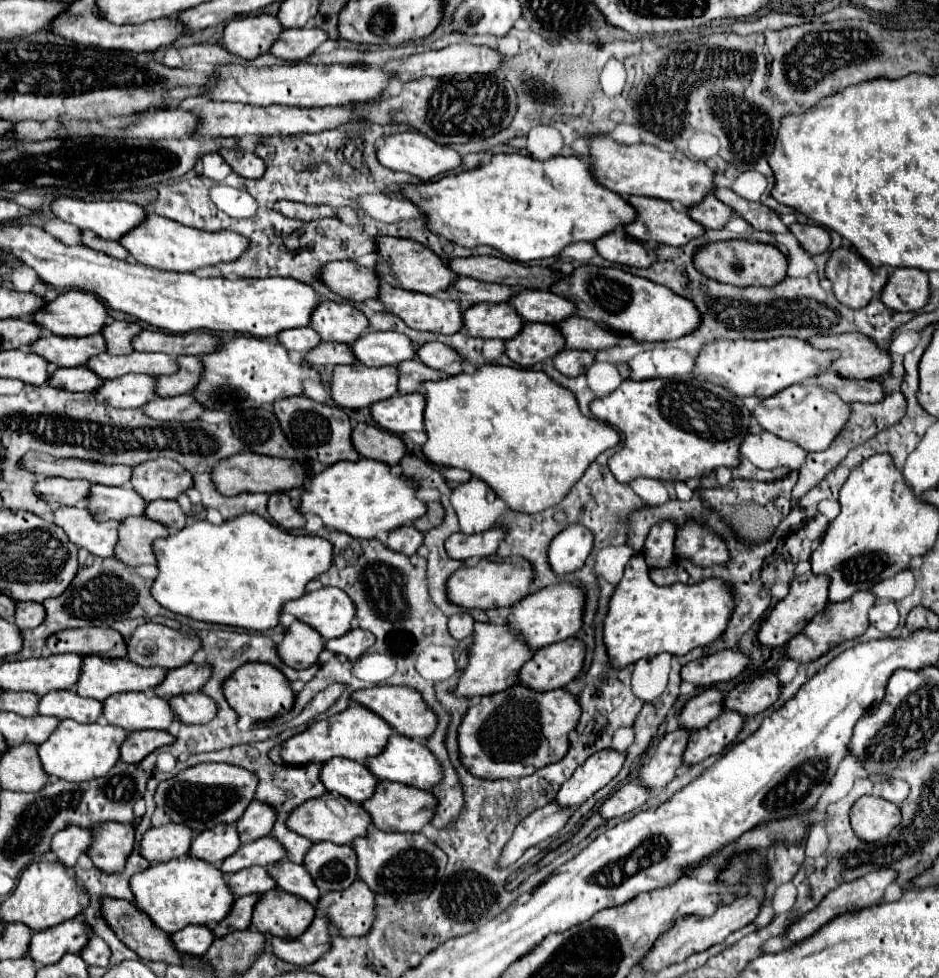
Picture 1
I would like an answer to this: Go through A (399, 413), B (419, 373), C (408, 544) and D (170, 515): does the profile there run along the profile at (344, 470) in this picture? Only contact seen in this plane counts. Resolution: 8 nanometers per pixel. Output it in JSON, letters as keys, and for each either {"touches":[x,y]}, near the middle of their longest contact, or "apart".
{"A":"apart","B":"apart","C":{"touches":[399,527]},"D":"apart"}

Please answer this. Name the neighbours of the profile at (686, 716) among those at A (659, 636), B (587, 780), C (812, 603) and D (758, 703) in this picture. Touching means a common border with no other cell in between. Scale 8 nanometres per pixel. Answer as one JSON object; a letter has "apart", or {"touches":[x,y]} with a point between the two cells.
{"A":"apart","B":"apart","C":"apart","D":{"touches":[721,702]}}

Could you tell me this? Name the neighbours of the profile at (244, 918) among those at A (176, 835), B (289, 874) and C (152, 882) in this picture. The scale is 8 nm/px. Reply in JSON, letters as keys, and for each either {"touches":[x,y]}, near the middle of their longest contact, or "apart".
{"A":"apart","B":"apart","C":{"touches":[225,914]}}

